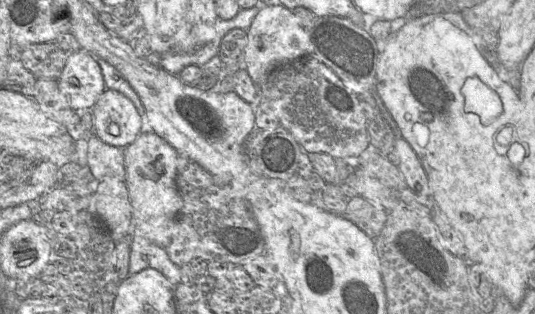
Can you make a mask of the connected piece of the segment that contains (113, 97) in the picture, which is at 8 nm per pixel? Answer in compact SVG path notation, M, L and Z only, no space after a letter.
M106 89L92 107L93 134L102 142L124 149L142 132L142 116L133 102L116 90Z

